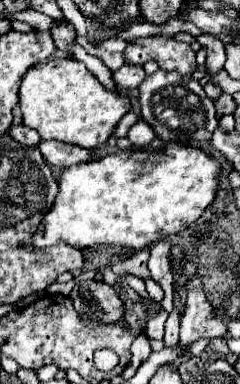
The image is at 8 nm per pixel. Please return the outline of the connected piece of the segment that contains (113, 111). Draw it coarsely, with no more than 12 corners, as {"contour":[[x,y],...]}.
{"contour":[[81,61],[41,63],[19,89],[23,125],[99,149],[131,109]]}

